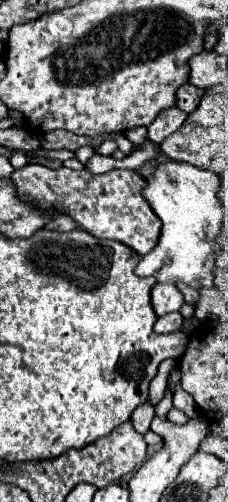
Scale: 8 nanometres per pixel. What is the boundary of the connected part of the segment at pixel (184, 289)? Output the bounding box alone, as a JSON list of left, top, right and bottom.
[175,282,199,304]

